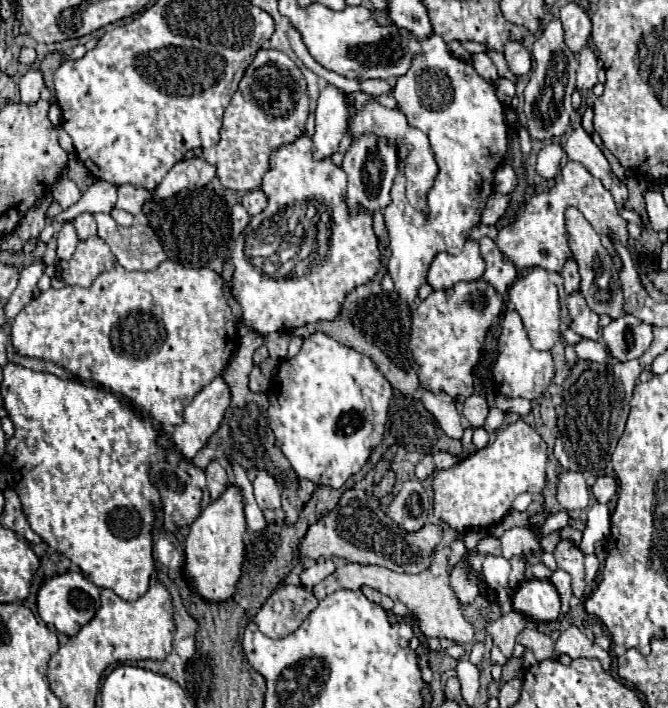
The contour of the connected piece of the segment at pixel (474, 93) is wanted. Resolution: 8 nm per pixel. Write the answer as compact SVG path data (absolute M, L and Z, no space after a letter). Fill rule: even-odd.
M439 34L423 38L421 48L423 52L413 56L407 74L397 78L393 96L397 110L405 114L407 124L427 134L439 174L427 194L429 212L425 214L405 198L403 162L409 152L405 146L399 146L399 174L391 188L391 204L383 208L393 252L387 270L395 282L395 290L407 304L417 298L417 288L425 282L429 262L433 262L439 252L459 254L467 242L469 230L481 224L487 198L495 192L495 172L505 162L509 146L505 108L495 96L493 84L483 80L469 62L453 56Z

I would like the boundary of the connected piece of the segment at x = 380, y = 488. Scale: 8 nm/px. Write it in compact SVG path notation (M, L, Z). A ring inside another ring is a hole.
M389 470L389 472L383 476L383 480L381 480L379 484L375 484L373 494L378 497L378 499L390 494L393 489L393 482L395 482L395 474Z

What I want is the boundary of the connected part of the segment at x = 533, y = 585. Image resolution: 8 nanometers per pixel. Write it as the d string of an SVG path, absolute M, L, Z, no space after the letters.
M525 580L511 590L513 610L533 622L551 622L561 614L557 588L549 580Z

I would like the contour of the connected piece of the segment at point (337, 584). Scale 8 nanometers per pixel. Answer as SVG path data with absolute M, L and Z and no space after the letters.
M449 548L437 550L437 554L433 556L433 566L429 570L425 570L425 574L417 574L417 576L397 574L397 572L385 570L381 566L341 564L331 578L327 578L323 584L313 588L313 594L321 600L323 596L327 596L327 588L333 588L333 590L339 590L339 588L359 590L363 586L369 586L369 588L389 596L391 600L401 600L409 608L409 612L415 618L419 630L427 638L447 638L447 640L453 640L453 642L457 640L457 644L467 644L467 642L473 640L473 624L469 624L465 620L465 616L461 614L459 602L455 600L455 592L449 586L447 556L449 556Z

